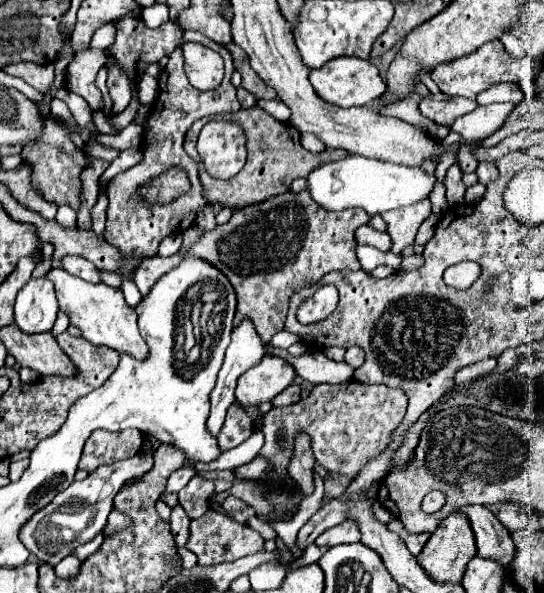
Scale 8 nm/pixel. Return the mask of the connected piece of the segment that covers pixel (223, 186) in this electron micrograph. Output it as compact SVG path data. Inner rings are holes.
M252 107L248 111L238 111L234 117L224 117L232 119L244 129L246 135L246 147L248 147L248 159L246 165L238 175L234 175L228 181L214 179L210 175L200 173L200 181L204 185L204 197L208 203L224 203L226 207L246 207L252 203L262 203L270 197L276 197L280 193L286 193L290 183L298 177L306 177L314 167L326 161L342 159L348 155L344 149L324 149L322 153L310 153L300 145L300 131L292 127L290 123L280 123L272 119L262 107Z

